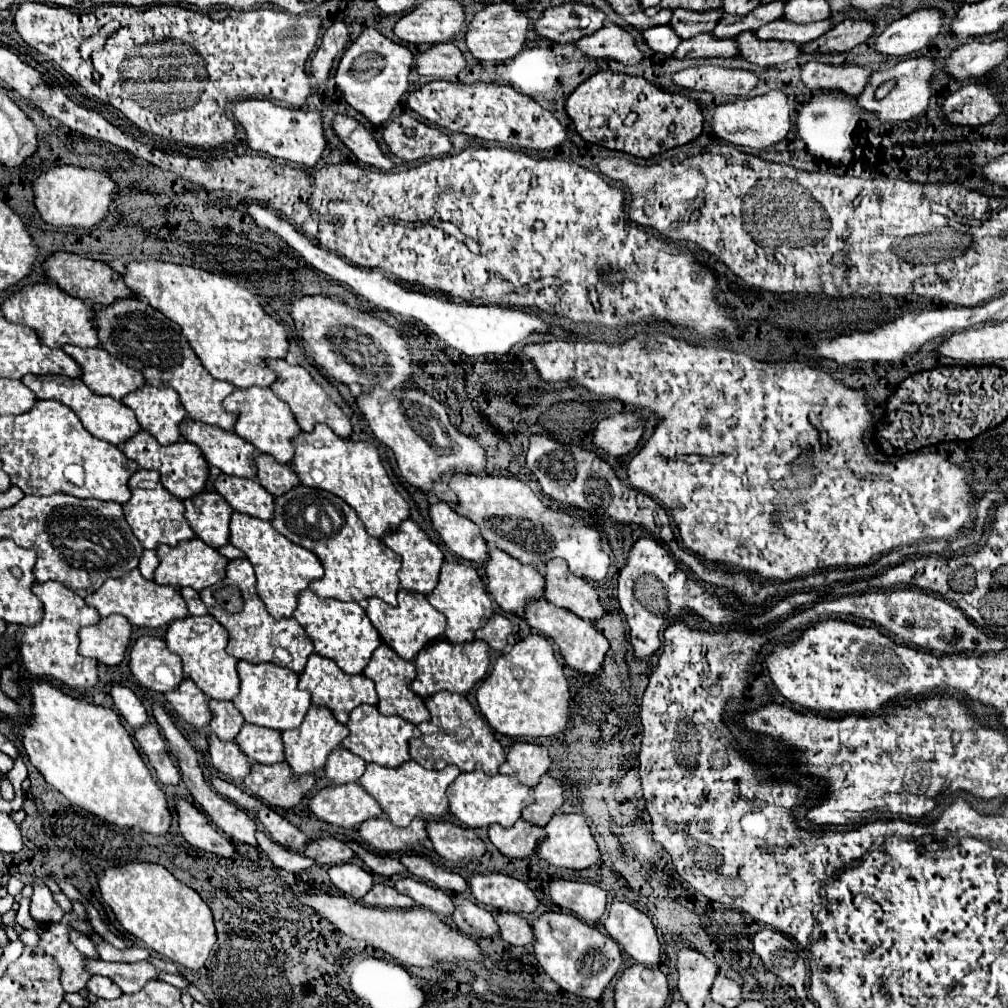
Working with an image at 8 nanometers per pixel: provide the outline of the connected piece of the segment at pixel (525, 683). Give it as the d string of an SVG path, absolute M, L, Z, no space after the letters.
M529 634L509 652L501 654L493 672L477 688L477 704L489 726L505 736L553 736L567 726L569 684L561 664L555 660L553 646L539 634Z

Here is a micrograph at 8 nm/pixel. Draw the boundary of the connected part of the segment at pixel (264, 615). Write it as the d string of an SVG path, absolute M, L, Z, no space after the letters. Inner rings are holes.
M245 558L229 560L225 580L217 588L205 588L199 592L201 600L207 606L207 612L229 632L229 644L227 654L245 660L251 664L261 662L273 662L283 664L285 668L301 674L307 658L313 654L313 642L305 634L305 630L293 620L273 620L261 602L261 598L255 592L255 574L253 566ZM277 650L285 650L289 654L289 662L283 662L283 658L277 656Z

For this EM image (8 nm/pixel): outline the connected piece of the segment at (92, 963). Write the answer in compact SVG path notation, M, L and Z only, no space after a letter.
M85 958L85 970L89 970L89 974L101 974L101 976L113 978L113 982L127 994L141 990L143 984L151 978L161 978L173 984L175 988L185 988L189 984L185 978L177 974L159 972L147 960L129 964L129 962L105 962L105 960L95 960L95 958Z

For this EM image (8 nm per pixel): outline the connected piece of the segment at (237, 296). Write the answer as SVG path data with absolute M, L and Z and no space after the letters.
M163 260L129 262L123 282L135 296L147 298L155 310L181 326L191 350L213 378L231 382L237 388L269 386L275 380L275 374L263 360L285 358L287 334L279 322L263 312L257 297L241 284L227 284L225 276Z

